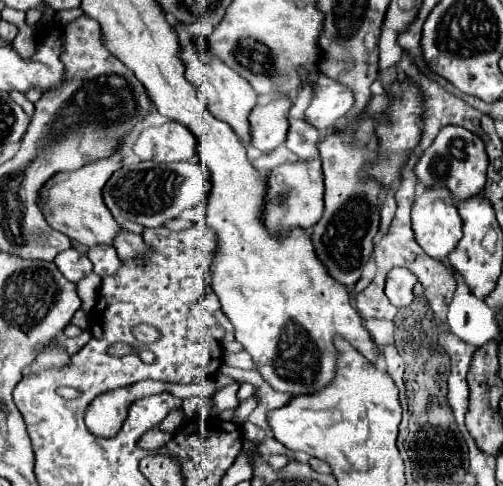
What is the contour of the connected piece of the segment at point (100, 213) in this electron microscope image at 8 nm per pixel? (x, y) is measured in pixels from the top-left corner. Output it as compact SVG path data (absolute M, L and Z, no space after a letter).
M115 152L113 156L87 164L77 172L61 172L53 176L53 180L49 180L49 184L45 184L45 188L41 190L41 208L45 208L45 218L49 220L49 224L85 246L113 244L113 236L117 234L119 226L103 202L103 186L119 166L121 156L119 152Z

